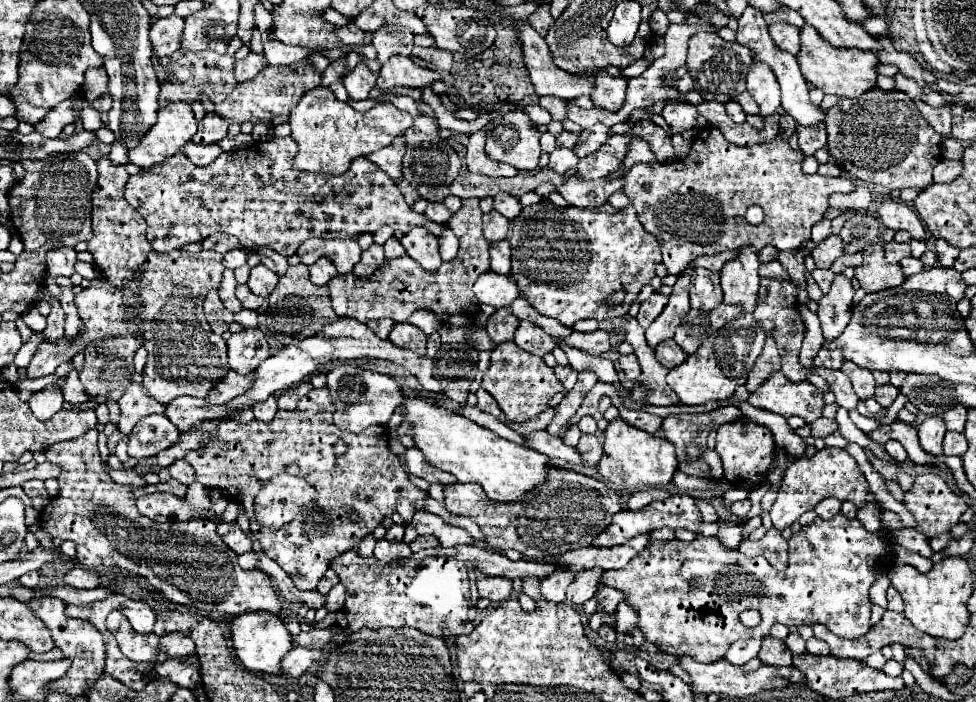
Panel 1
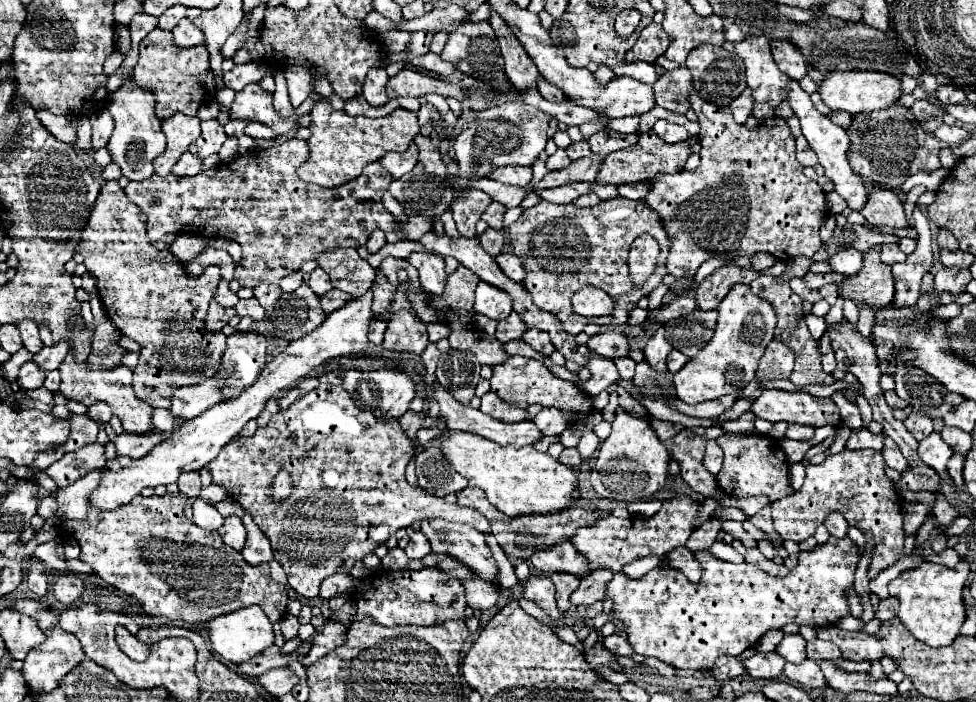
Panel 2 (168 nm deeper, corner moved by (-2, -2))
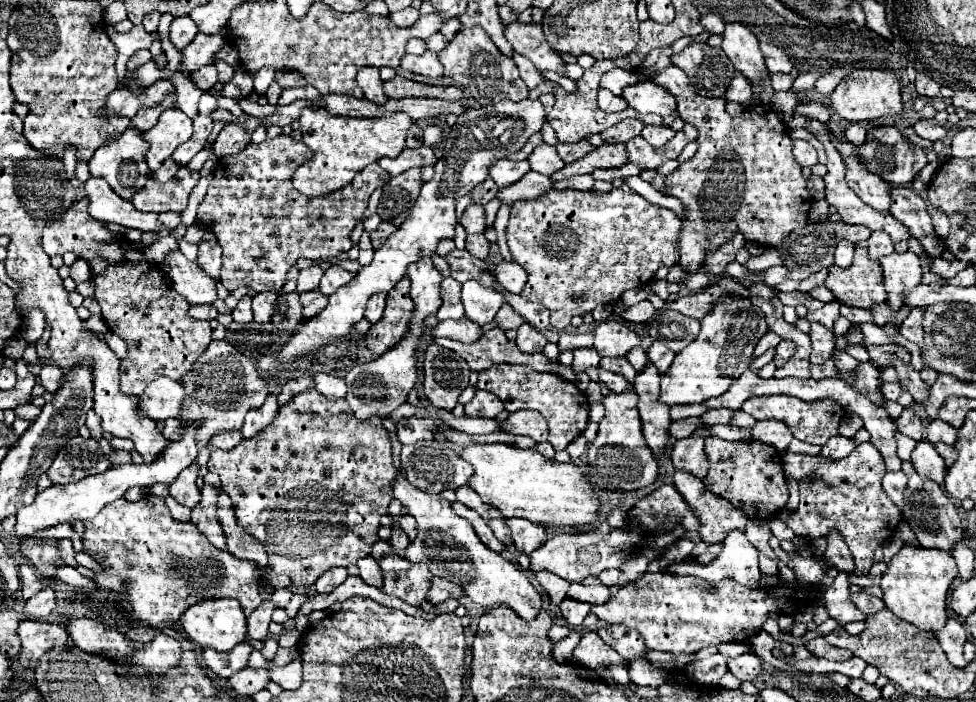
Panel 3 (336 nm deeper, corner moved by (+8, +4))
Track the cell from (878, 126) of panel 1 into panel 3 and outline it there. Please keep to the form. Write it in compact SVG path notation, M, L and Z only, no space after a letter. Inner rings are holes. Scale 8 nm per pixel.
M872 126L872 128L868 128L866 142L862 142L858 146L858 156L860 156L862 166L868 172L880 176L884 182L894 184L894 186L912 182L914 176L928 164L926 152L920 146L910 144L896 126Z

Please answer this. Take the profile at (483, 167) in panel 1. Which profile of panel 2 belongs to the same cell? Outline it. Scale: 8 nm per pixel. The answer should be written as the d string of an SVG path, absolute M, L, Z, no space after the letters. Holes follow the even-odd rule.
M504 166L504 168L496 168L490 174L490 178L498 180L502 184L526 186L532 180L532 168L530 166Z

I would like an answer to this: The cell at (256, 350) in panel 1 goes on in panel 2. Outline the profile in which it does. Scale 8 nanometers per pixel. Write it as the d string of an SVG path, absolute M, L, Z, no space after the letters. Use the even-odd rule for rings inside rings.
M234 332L228 336L228 348L222 354L216 380L224 390L224 400L240 396L240 392L256 382L266 366L266 338L252 332Z

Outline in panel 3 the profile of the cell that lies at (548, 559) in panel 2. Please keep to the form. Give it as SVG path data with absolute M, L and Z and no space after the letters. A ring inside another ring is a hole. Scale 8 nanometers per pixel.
M510 518L506 520L510 532L512 532L512 538L514 538L514 546L524 552L524 554L532 554L536 548L540 548L546 538L548 538L548 532L546 532L546 526L542 524L534 524L534 522L526 522L522 518Z

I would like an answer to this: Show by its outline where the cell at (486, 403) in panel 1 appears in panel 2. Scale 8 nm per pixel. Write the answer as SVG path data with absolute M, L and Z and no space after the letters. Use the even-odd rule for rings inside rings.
M488 392L482 396L482 406L480 410L484 414L490 414L492 418L498 418L498 420L504 420L504 422L522 422L526 418L526 410L522 408L516 408L508 402L504 402L502 398L498 398L494 392Z

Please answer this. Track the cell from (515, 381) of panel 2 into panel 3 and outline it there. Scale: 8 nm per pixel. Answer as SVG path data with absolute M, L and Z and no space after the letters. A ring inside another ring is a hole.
M500 364L480 372L478 388L494 392L506 406L508 412L516 412L522 408L530 408L540 412L548 420L550 436L548 442L556 450L564 450L576 436L580 436L588 424L588 398L586 394L574 384L556 374L538 374L530 370L530 366L514 366L514 364Z

